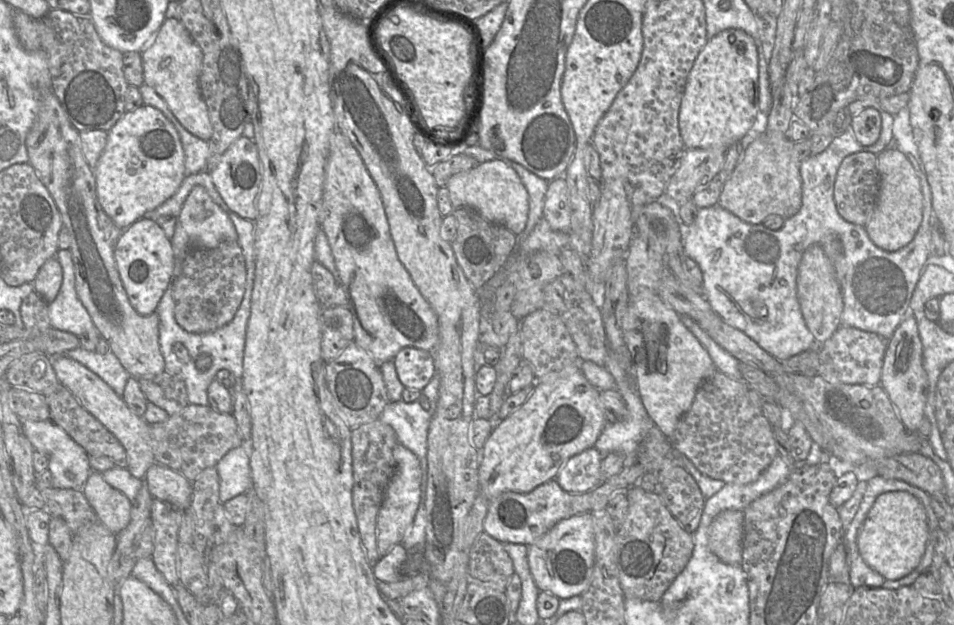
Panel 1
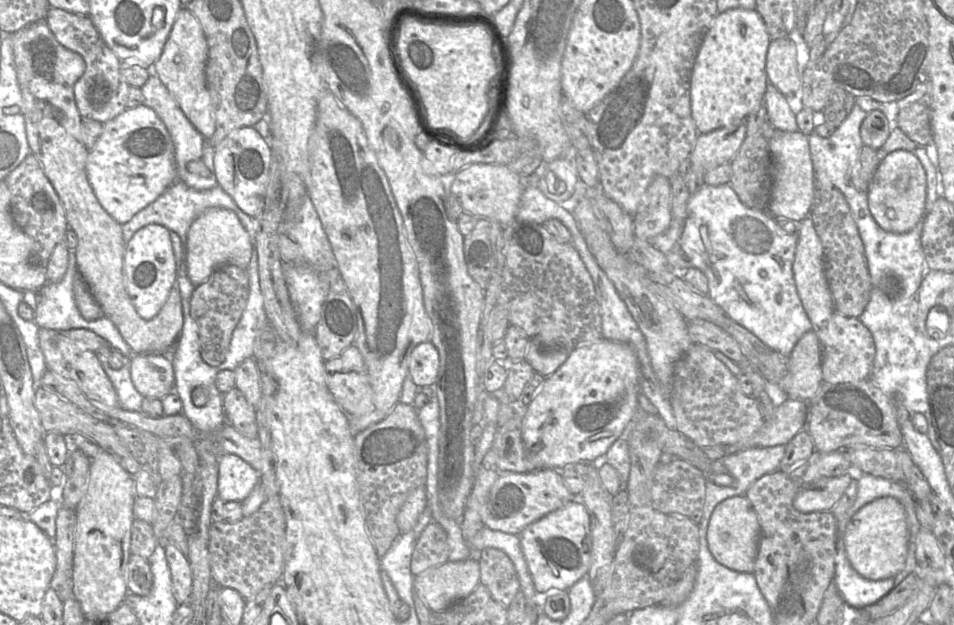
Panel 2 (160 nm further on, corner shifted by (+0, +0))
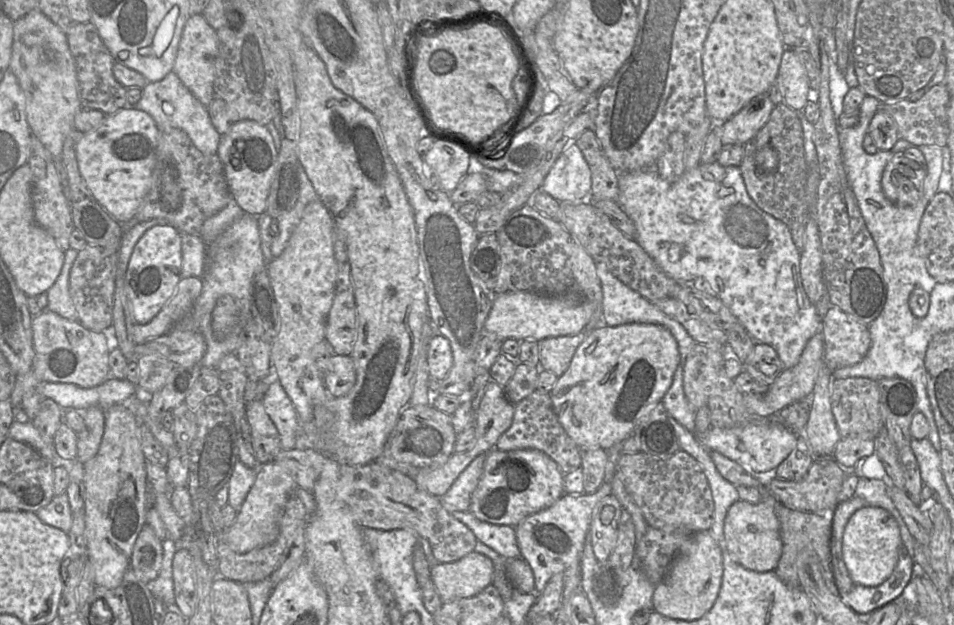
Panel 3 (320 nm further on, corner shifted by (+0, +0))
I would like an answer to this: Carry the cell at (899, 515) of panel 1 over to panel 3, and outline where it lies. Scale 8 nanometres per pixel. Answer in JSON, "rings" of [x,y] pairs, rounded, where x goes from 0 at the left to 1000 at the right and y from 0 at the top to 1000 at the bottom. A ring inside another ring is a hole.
{"rings":[[[908,810],[890,830],[884,856],[884,896],[893,928],[908,939],[926,934],[942,896],[945,862],[940,834],[929,814]]]}

